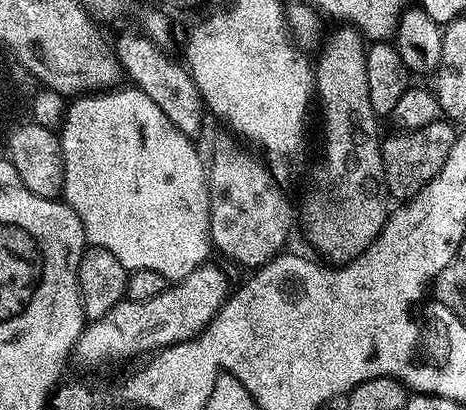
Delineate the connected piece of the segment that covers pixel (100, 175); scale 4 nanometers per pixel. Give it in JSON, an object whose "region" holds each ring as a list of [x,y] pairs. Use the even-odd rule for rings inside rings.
{"region":[[[124,86],[119,90],[104,92],[101,94],[89,94],[73,99],[68,105],[68,112],[64,115],[64,122],[59,129],[60,145],[64,155],[64,191],[62,199],[69,204],[78,214],[78,218],[84,227],[84,239],[93,248],[110,250],[118,262],[129,270],[154,270],[154,274],[162,274],[165,282],[185,280],[186,277],[201,264],[209,259],[210,253],[210,198],[208,197],[208,173],[206,160],[200,157],[200,152],[195,148],[193,137],[182,134],[146,94],[142,94],[135,86]]]}

